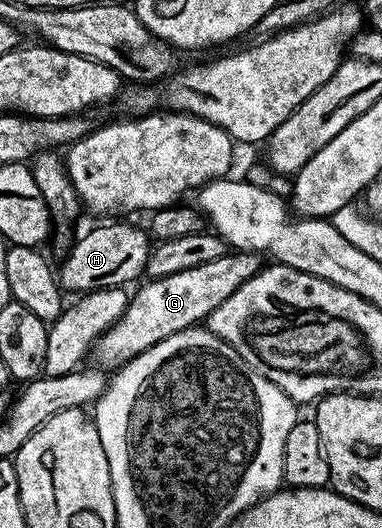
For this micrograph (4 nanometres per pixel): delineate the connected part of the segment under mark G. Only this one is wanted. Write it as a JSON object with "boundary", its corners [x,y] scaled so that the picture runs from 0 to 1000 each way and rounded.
{"boundary":[[[597,475],[576,491],[555,491],[555,498],[524,498],[524,506],[461,513],[461,521],[406,525],[385,530],[385,540],[364,538],[364,547],[332,568],[325,597],[314,597],[306,612],[257,638],[241,676],[259,684],[254,689],[270,701],[306,701],[387,657],[440,642],[440,634],[461,634],[461,627],[505,623],[537,610],[550,593],[607,559],[607,551],[626,547],[688,502],[688,489],[673,479]]]}

